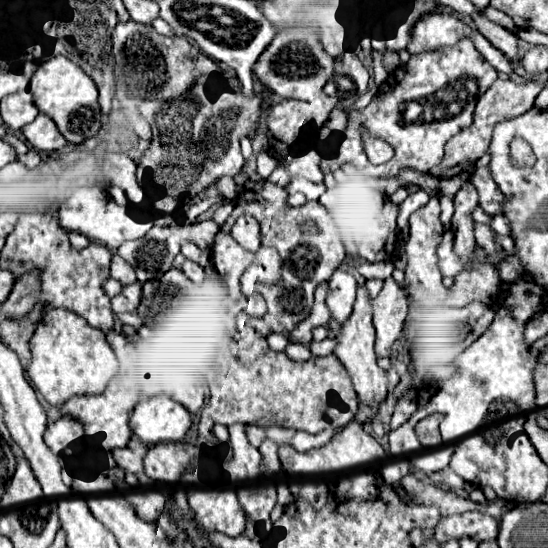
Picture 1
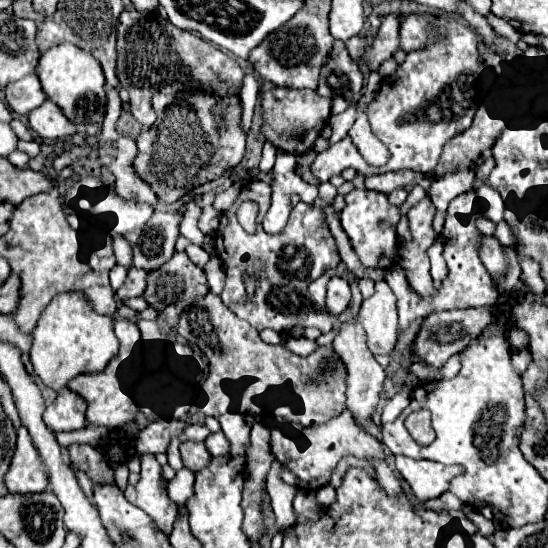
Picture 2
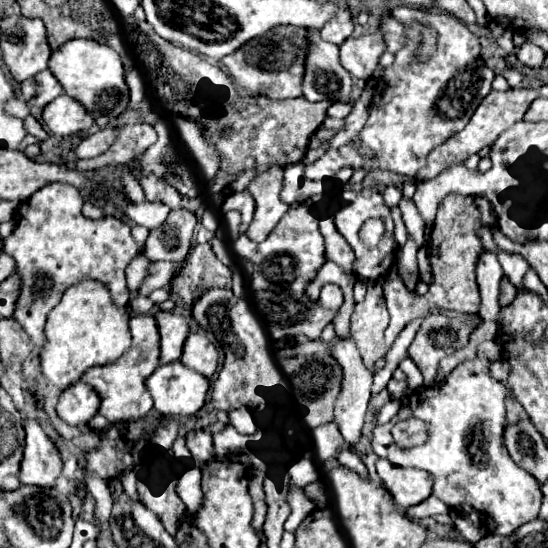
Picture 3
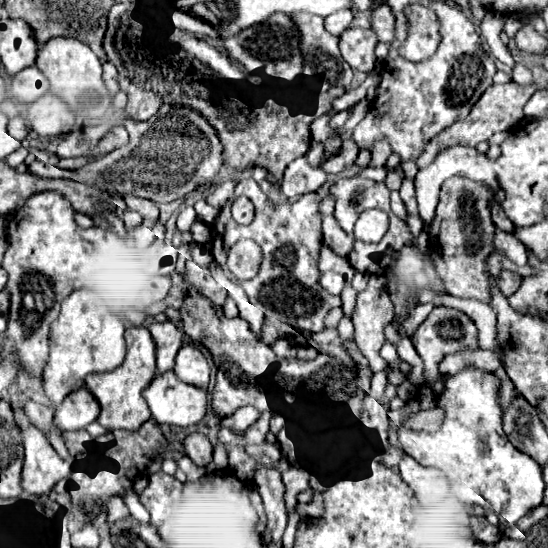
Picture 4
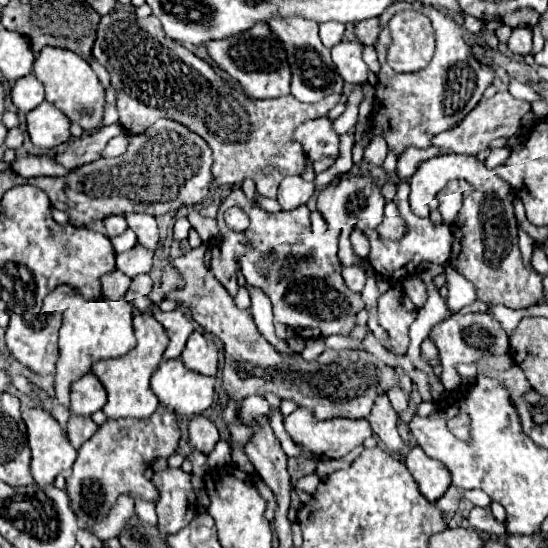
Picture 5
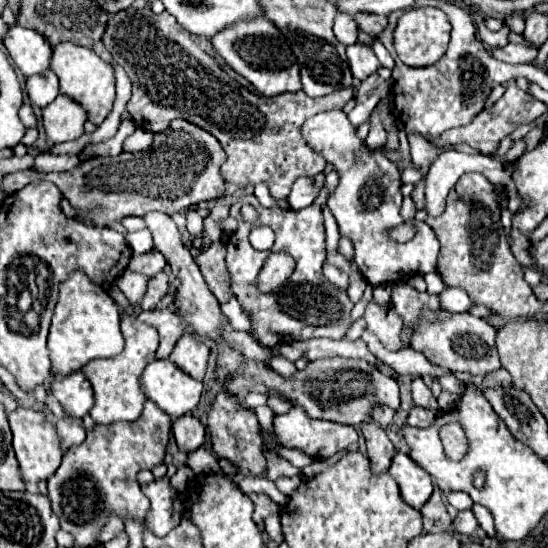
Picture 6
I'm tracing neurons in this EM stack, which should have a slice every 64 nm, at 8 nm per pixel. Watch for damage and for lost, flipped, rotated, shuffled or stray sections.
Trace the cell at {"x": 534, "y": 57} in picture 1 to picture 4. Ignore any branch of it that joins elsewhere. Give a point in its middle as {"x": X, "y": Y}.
{"x": 528, "y": 40}

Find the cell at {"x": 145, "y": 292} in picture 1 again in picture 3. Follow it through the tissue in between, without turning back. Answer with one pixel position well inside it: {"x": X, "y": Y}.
{"x": 204, "y": 270}

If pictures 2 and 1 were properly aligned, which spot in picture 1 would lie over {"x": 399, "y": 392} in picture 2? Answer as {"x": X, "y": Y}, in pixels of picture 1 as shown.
{"x": 406, "y": 398}

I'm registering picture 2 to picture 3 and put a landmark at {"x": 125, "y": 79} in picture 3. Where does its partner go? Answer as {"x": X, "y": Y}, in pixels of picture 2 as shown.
{"x": 108, "y": 86}

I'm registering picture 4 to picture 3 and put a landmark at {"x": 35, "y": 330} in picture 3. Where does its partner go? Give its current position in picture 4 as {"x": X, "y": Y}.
{"x": 35, "y": 340}

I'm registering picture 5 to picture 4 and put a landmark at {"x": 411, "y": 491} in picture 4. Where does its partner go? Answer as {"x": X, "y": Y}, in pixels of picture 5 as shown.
{"x": 417, "y": 481}

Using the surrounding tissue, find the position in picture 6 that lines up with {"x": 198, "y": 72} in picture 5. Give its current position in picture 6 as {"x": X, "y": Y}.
{"x": 212, "y": 68}

